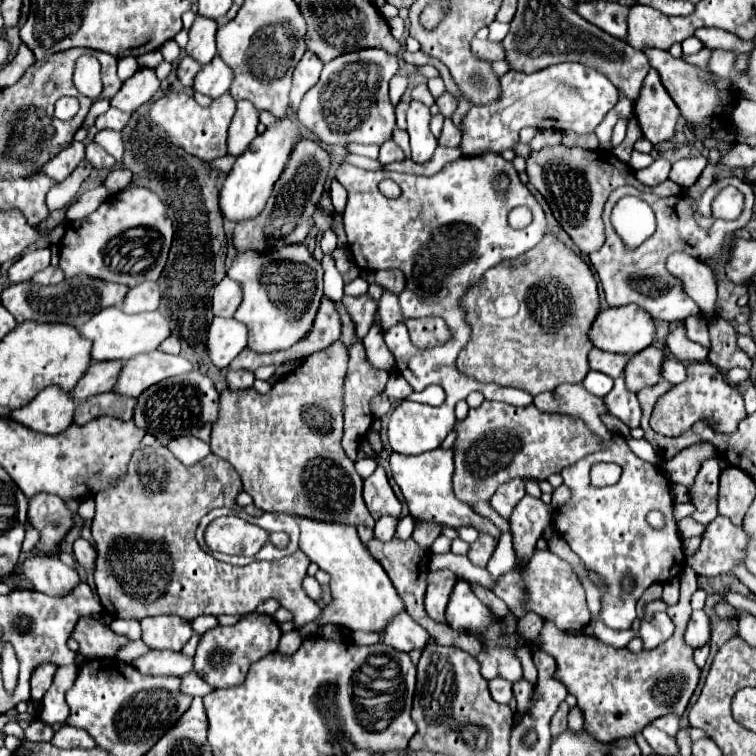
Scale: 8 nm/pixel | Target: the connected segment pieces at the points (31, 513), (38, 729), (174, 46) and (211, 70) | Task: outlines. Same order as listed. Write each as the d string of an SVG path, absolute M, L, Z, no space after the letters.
M38 493L28 503L28 519L42 533L38 549L42 553L54 553L58 541L72 527L72 511L66 509L64 501L56 495Z
M34 719L26 729L24 729L24 737L32 743L40 743L40 741L50 741L54 737L54 729L46 723L40 723L38 719Z
M170 39L168 43L164 43L164 45L160 47L160 51L162 51L162 55L164 55L164 59L166 59L166 61L170 61L170 63L178 61L178 55L180 55L180 47L178 47L178 43L176 43L174 39Z
M218 55L206 67L202 67L202 71L194 79L194 91L210 95L212 99L228 93L230 85L232 69L228 69L228 65L224 65L224 61L220 61Z

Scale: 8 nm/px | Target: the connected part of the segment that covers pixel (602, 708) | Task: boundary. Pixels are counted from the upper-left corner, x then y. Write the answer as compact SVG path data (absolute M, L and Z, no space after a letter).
M684 567L680 575L680 601L668 609L668 617L676 623L674 635L652 651L632 653L596 641L584 633L564 633L550 621L544 621L540 639L542 649L556 659L556 677L564 681L568 693L578 699L584 713L584 729L598 741L616 741L634 737L654 719L678 713L682 715L700 679L700 669L694 665L692 647L684 641L684 629L690 621L690 597L698 589L696 571Z

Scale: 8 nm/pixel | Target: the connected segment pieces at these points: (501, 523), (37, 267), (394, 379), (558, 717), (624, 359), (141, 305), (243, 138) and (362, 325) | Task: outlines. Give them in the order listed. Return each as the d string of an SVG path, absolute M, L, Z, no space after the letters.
M478 503L472 507L476 513L484 515L484 517L490 517L490 521L502 531L500 535L500 541L498 541L498 547L496 551L492 553L490 561L488 561L488 573L492 577L492 581L498 581L500 575L512 571L516 567L516 553L514 553L514 547L512 547L512 533L510 533L510 525L506 519L500 519L500 515L496 515L488 503Z
M44 247L44 249L36 249L36 251L30 251L26 255L22 255L8 271L10 275L10 281L12 283L20 283L20 281L26 281L30 279L34 273L46 269L50 265L50 249Z
M392 373L384 393L388 397L394 397L394 399L408 399L408 395L412 393L412 387L406 383L406 379L400 373Z
M560 703L558 711L554 713L554 717L552 717L552 723L550 723L552 735L558 735L560 731L564 731L564 727L568 727L568 721L566 721L566 717L568 717L568 711L570 711L570 707L568 707L566 703Z
M592 349L588 359L590 359L590 369L606 373L608 377L616 379L624 373L624 367L626 367L630 357L622 355L622 353L608 353L608 351L602 351L602 349Z
M144 281L128 291L122 311L124 313L142 313L142 311L154 311L160 303L160 287L156 281Z
M238 101L228 131L228 155L238 157L258 137L258 109L250 101Z
M366 293L366 295L360 295L360 297L344 297L342 299L342 303L346 305L346 309L350 311L350 315L352 315L352 319L354 319L354 323L356 323L356 333L358 333L358 337L362 339L362 337L366 337L366 333L368 333L368 329L372 327L372 323L374 323L374 315L376 315L376 303L374 303L374 299L370 297L370 293Z

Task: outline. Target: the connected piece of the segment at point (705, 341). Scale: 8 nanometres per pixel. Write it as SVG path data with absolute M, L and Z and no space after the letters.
M700 315L696 317L688 317L684 321L684 327L686 327L686 337L692 339L692 341L698 341L700 345L706 345L710 347L710 339L708 339L708 325L704 323L704 319Z

